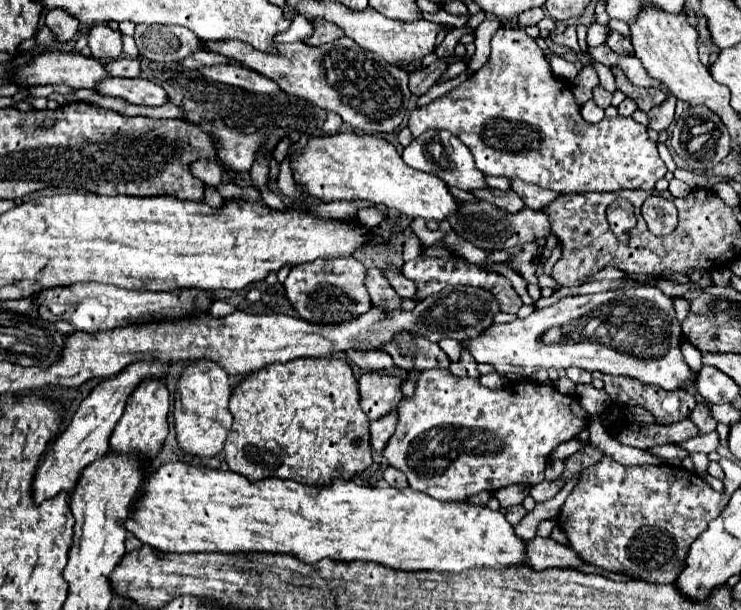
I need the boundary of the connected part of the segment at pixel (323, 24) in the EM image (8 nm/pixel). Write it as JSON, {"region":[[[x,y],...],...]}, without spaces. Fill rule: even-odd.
{"region":[[[313,21],[313,25],[315,25],[315,31],[313,31],[313,37],[307,41],[307,45],[323,45],[343,37],[341,29],[337,29],[337,25],[329,21]]]}

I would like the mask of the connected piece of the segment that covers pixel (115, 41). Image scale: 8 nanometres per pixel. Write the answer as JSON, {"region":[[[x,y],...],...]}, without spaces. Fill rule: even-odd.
{"region":[[[93,25],[87,31],[89,37],[89,49],[91,55],[97,57],[99,61],[113,61],[117,59],[123,51],[121,51],[121,35],[119,31],[113,31],[109,25]]]}

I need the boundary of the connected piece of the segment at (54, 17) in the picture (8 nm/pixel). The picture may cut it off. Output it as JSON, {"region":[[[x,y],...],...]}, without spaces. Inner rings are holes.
{"region":[[[51,9],[47,13],[45,21],[47,21],[47,27],[53,29],[53,33],[57,35],[57,39],[61,43],[69,41],[77,33],[77,29],[79,29],[79,19],[69,15],[65,9]]]}

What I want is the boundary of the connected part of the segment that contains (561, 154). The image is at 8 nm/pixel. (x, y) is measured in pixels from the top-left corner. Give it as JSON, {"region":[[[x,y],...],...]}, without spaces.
{"region":[[[499,27],[491,39],[489,61],[465,79],[459,87],[437,97],[429,105],[415,107],[409,115],[409,131],[413,137],[429,129],[447,129],[469,147],[477,169],[485,175],[521,179],[557,193],[589,193],[589,191],[619,191],[643,189],[651,191],[667,173],[665,163],[657,153],[657,145],[649,139],[647,127],[633,117],[605,117],[599,123],[587,123],[581,117],[581,105],[575,101],[571,87],[557,79],[533,37],[521,29]]]}

